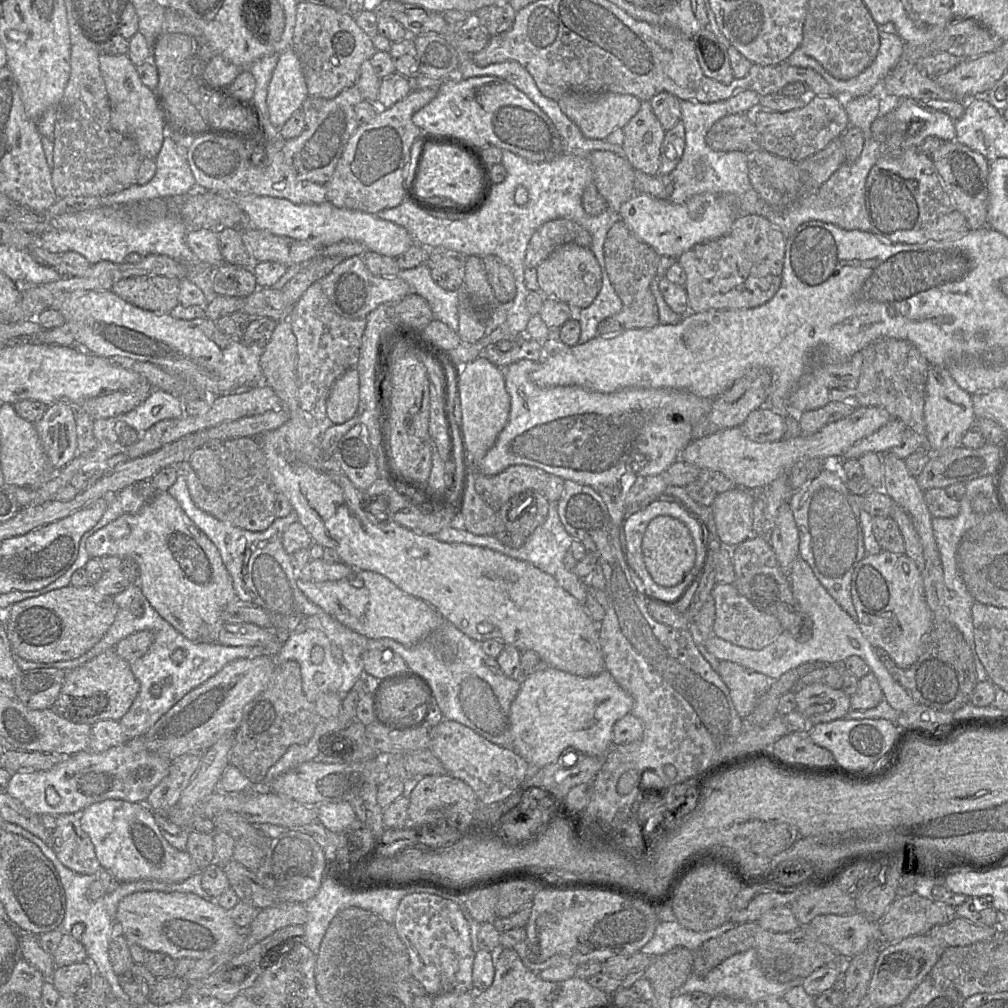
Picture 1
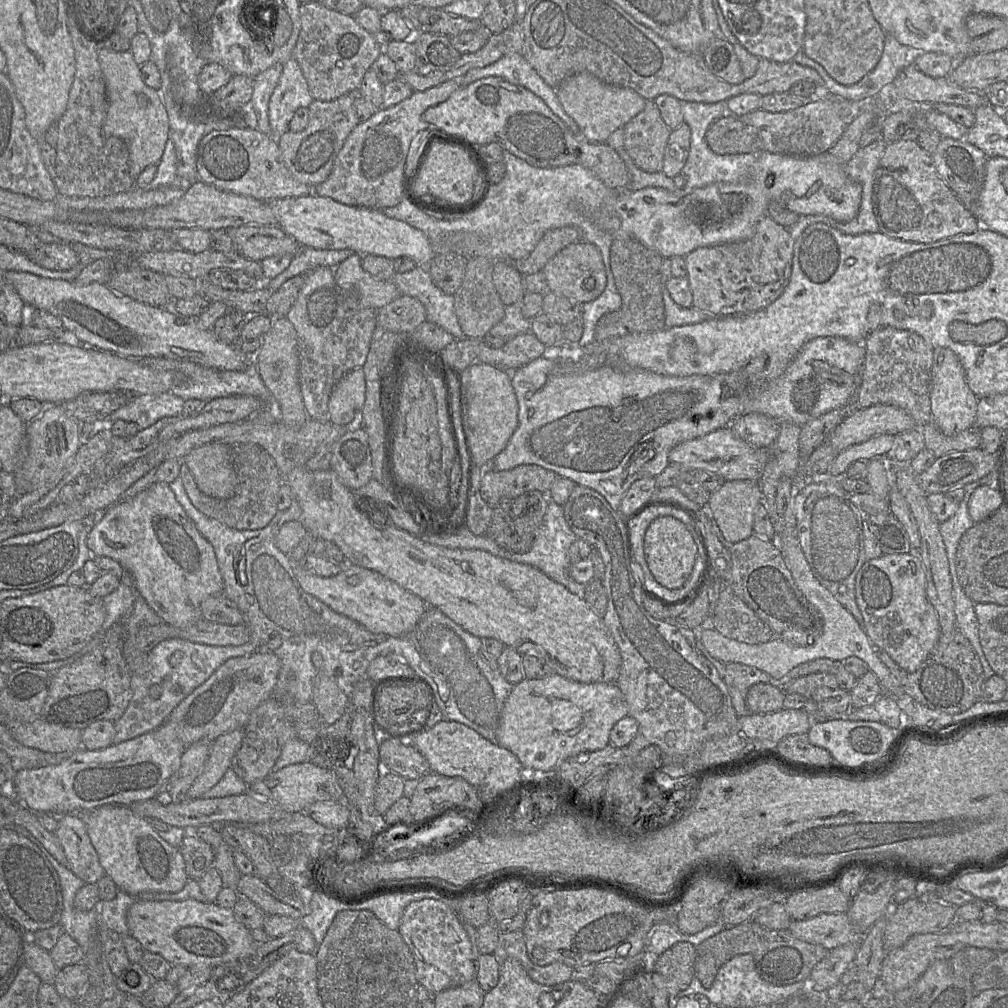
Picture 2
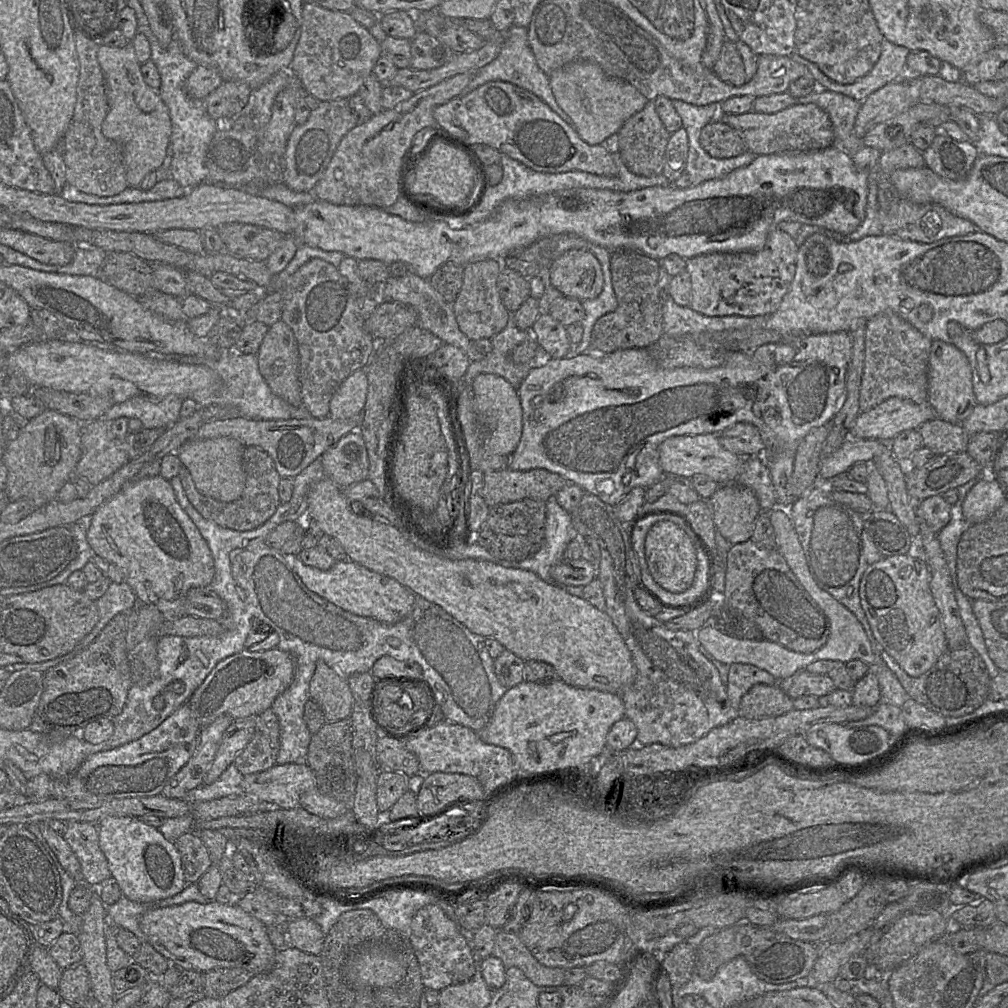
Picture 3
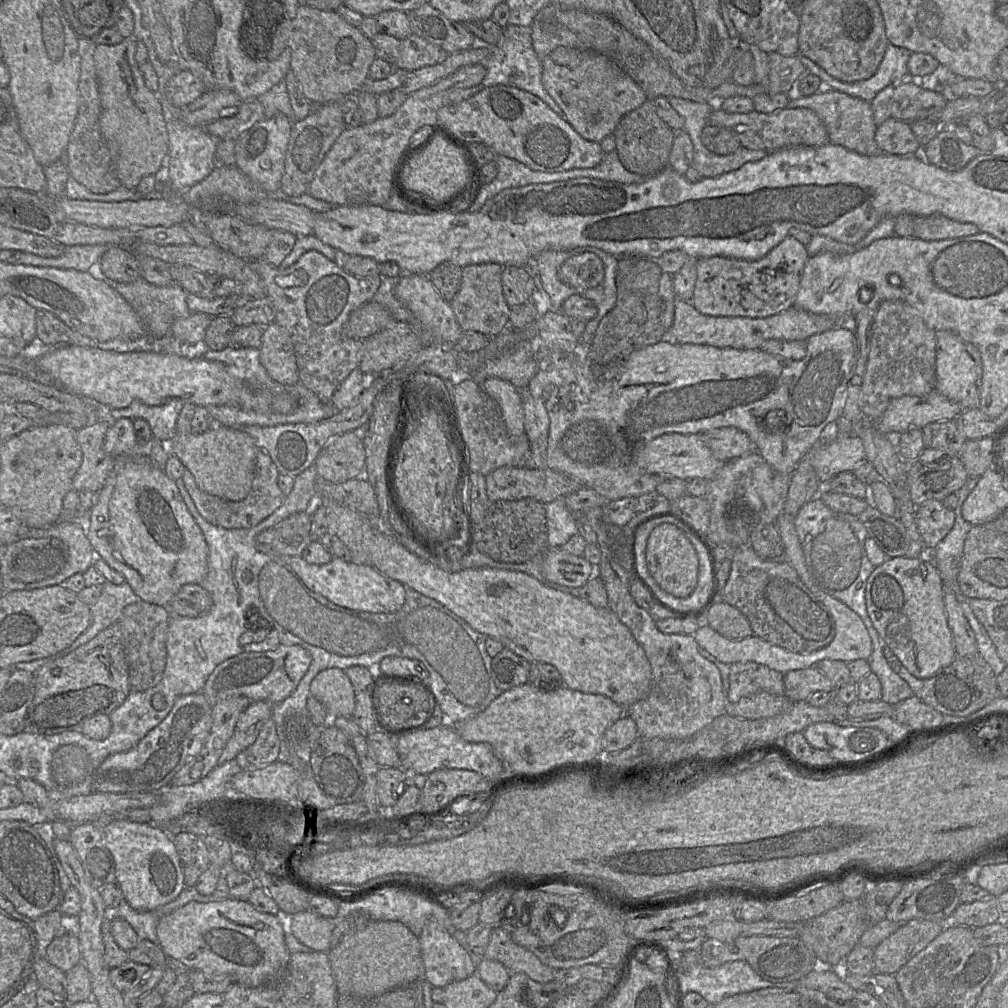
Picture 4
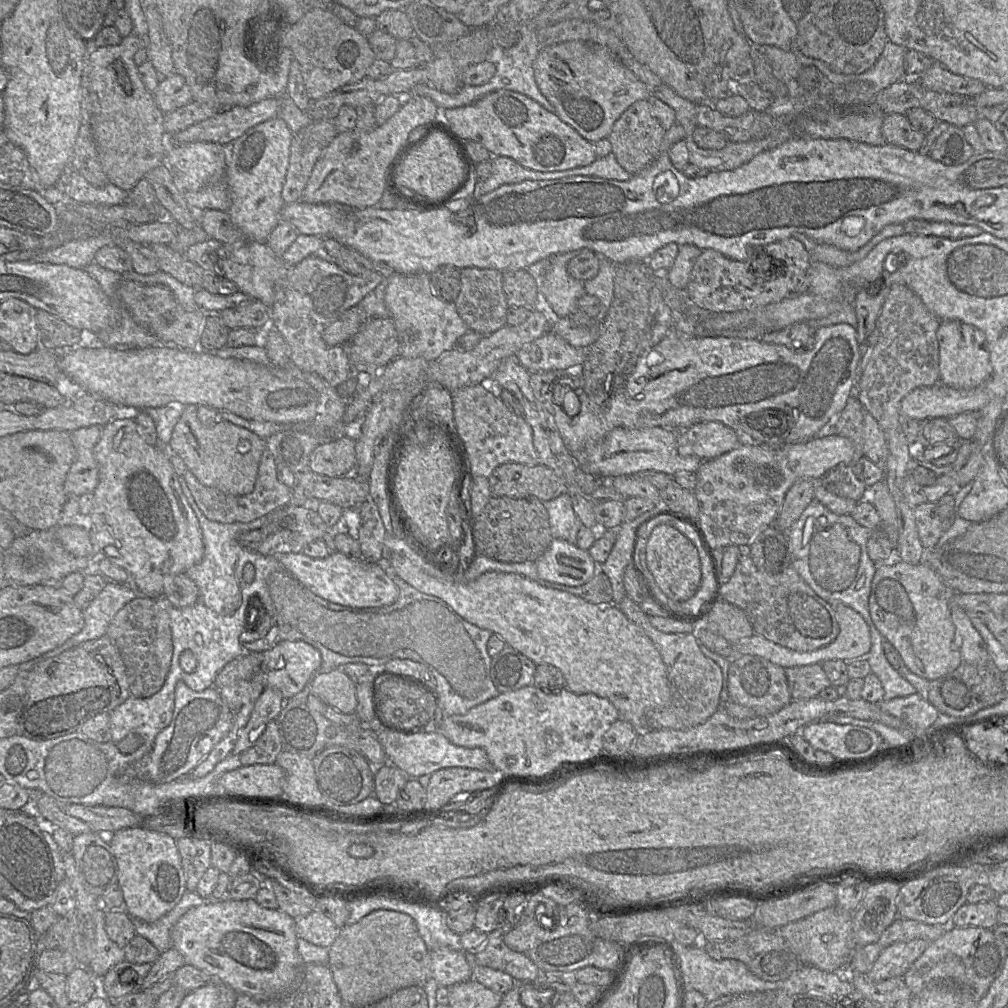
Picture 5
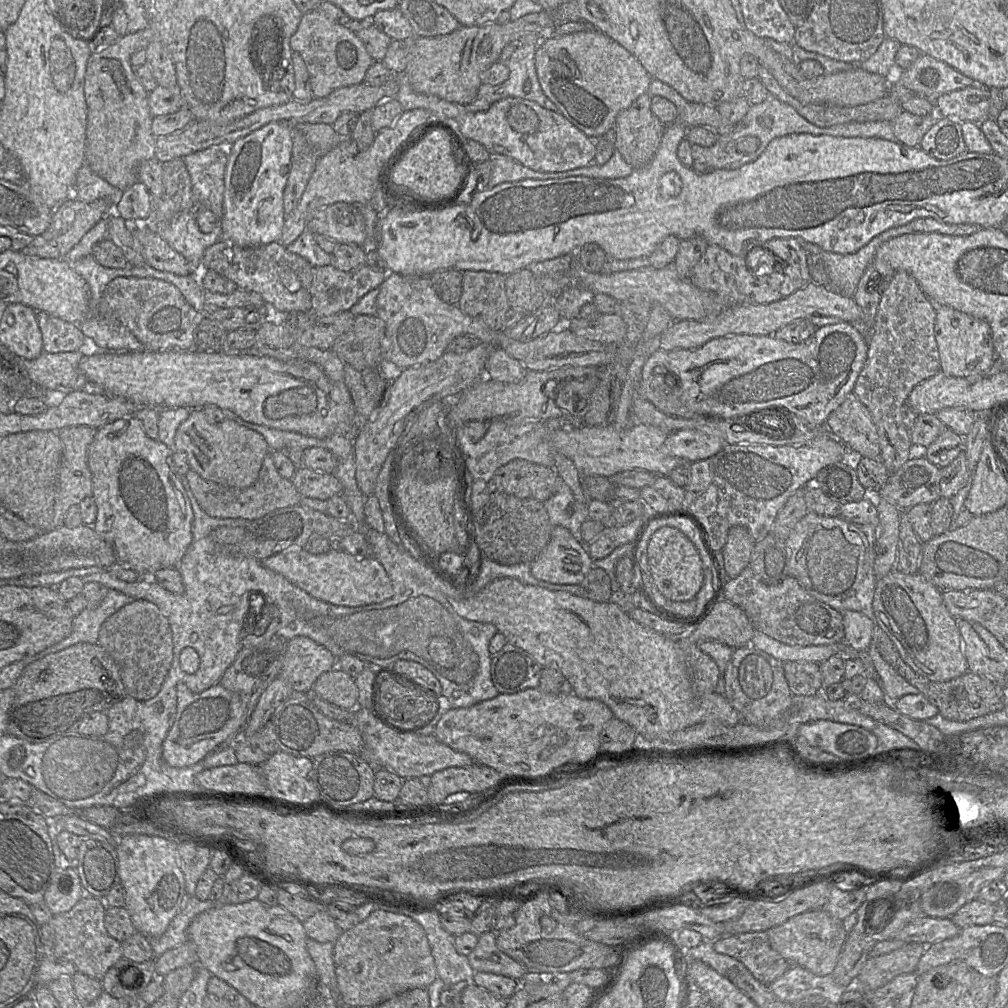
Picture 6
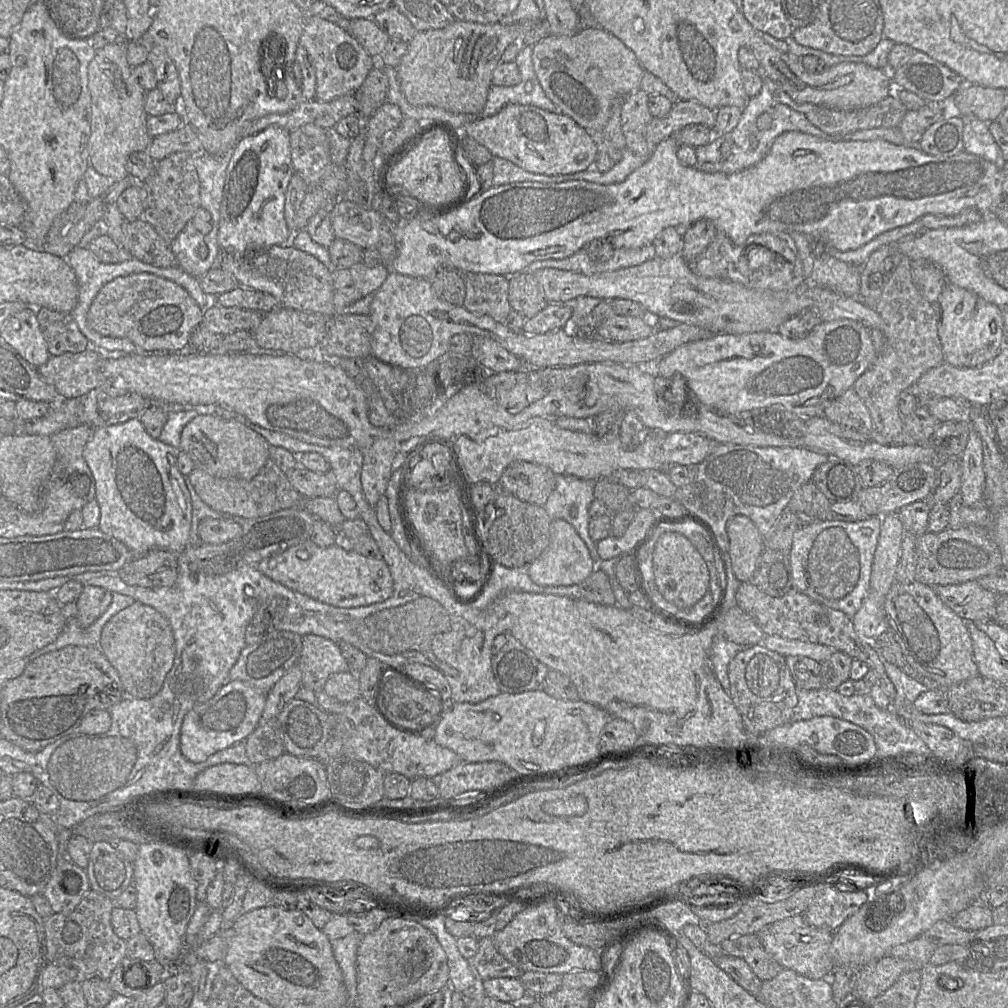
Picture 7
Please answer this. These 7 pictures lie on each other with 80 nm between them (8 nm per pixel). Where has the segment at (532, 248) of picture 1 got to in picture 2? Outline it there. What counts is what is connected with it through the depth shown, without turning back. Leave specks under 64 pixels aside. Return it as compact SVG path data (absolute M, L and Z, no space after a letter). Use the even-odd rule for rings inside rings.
M564 226L547 231L532 252L521 260L509 261L523 276L542 271L546 263L566 246L581 241L581 231Z

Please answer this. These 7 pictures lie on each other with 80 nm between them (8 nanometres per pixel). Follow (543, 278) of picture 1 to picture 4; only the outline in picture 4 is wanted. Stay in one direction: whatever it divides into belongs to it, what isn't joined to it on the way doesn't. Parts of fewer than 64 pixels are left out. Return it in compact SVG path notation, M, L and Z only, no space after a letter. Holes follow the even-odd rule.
M577 254L562 263L558 269L558 278L576 290L592 289L603 282L603 263L595 254Z

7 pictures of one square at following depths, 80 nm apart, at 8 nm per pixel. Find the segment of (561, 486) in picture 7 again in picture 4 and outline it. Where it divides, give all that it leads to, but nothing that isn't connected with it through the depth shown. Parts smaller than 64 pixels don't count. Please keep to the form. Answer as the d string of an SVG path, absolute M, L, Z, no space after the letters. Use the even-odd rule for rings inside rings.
M559 497L544 506L549 549L560 549L572 536L578 534L576 515L566 506L565 497Z

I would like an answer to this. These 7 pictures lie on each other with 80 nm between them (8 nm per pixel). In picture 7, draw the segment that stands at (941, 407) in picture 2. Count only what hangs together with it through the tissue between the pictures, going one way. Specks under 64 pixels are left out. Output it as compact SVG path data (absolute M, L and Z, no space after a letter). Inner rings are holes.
M947 283L935 303L938 335L944 361L958 368L981 367L994 359L1004 346L1003 317L997 305L974 292Z

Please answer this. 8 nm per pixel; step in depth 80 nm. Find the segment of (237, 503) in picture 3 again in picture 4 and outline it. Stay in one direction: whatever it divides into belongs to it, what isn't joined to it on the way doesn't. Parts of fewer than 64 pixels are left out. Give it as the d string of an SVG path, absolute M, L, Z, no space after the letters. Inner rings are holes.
M258 449L256 456L255 475L251 490L240 501L228 501L203 492L197 486L193 475L185 469L181 479L199 514L209 523L225 529L252 528L270 516L285 500L285 495L278 486L279 472L270 455Z

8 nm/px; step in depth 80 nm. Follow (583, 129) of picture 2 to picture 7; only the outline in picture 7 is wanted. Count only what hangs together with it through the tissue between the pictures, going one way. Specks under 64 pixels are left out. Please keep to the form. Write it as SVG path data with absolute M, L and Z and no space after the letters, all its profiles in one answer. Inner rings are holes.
M586 27L574 35L548 35L533 46L534 71L545 95L579 126L592 134L599 134L606 126L615 99L626 98L640 89L644 68L636 55L612 33L600 27Z

